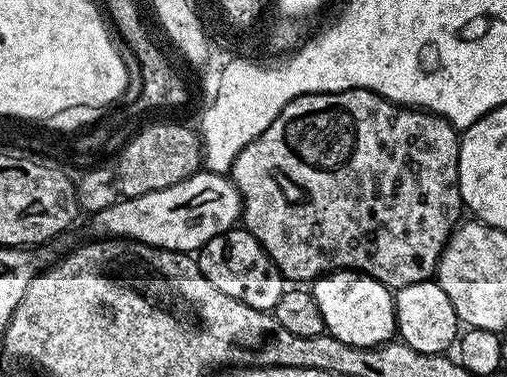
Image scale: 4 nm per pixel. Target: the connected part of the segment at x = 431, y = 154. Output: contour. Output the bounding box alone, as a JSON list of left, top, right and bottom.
[229,89,465,291]

